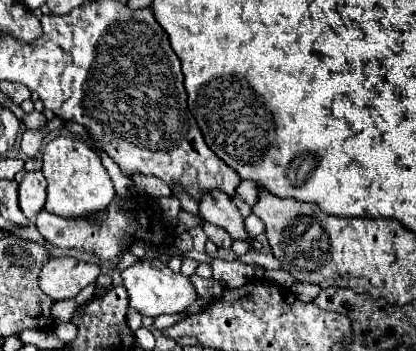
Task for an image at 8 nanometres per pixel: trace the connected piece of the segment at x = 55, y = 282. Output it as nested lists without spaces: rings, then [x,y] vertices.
[[[52,258],[42,266],[38,276],[40,290],[52,300],[66,300],[76,296],[82,288],[96,282],[100,268],[96,264],[80,262],[76,258]]]

